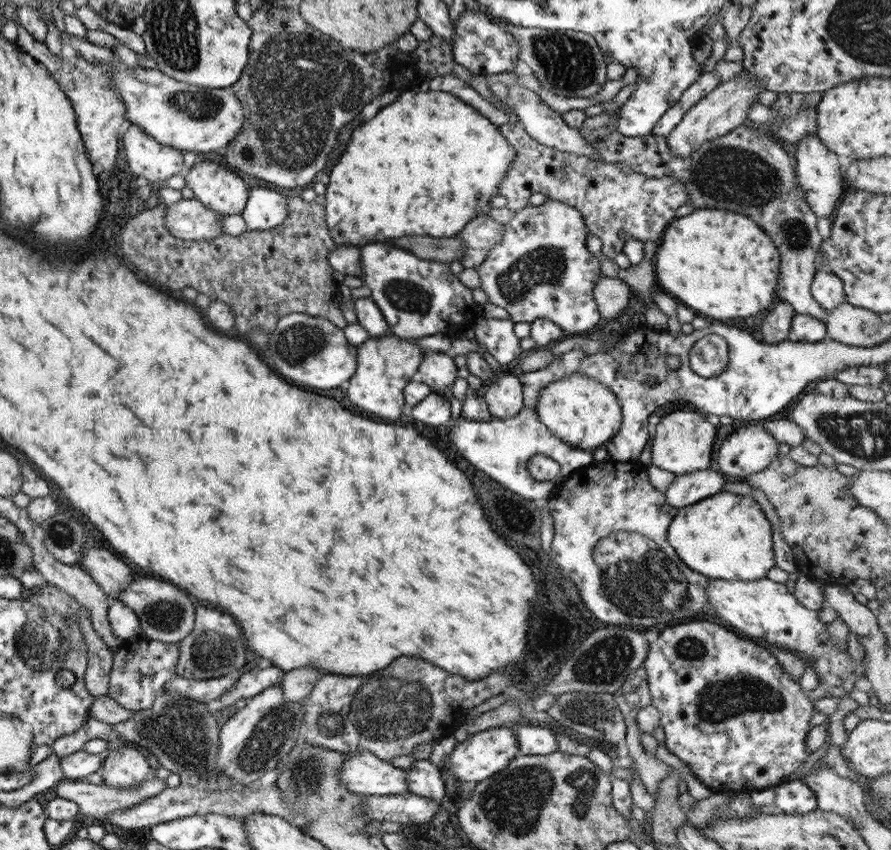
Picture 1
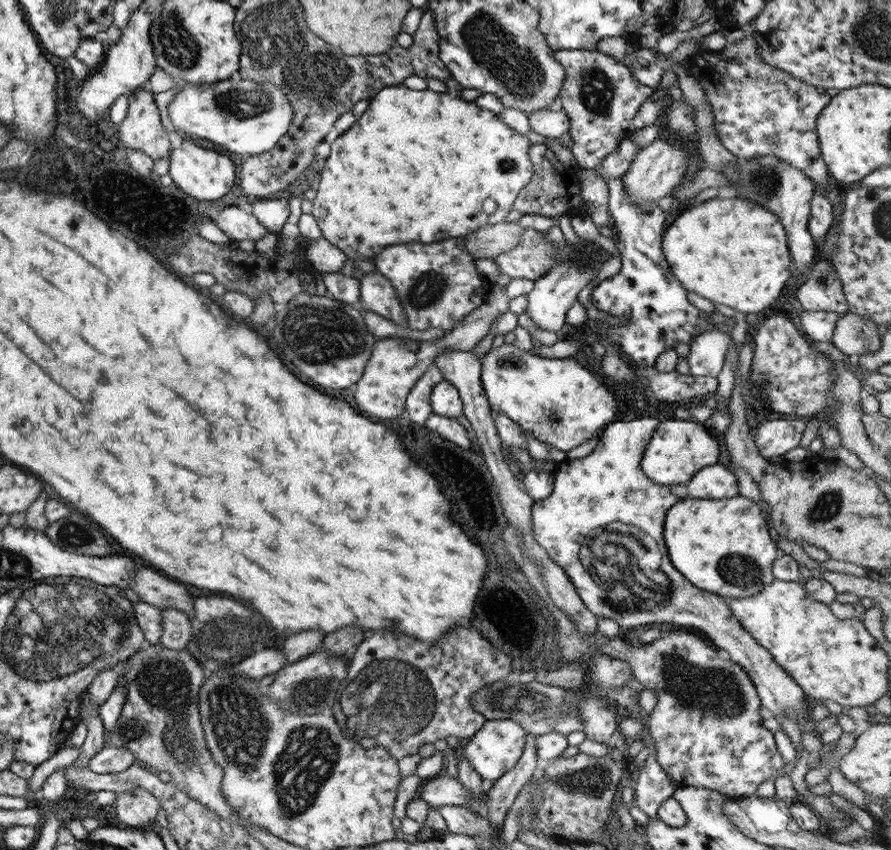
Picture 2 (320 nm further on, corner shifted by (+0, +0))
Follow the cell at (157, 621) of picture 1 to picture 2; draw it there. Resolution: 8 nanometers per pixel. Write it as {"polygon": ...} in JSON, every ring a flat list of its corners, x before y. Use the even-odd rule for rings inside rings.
{"polygon":[[171,607,160,611,163,633,158,643,170,649,182,650,188,645,189,635,192,634,189,618,185,613]]}

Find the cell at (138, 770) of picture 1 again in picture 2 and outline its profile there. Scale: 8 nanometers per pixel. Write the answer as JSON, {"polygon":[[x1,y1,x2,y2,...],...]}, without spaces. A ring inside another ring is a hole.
{"polygon":[[136,786,133,790,115,795,113,805,119,822,130,828,154,825,155,814,160,804,152,794]]}

